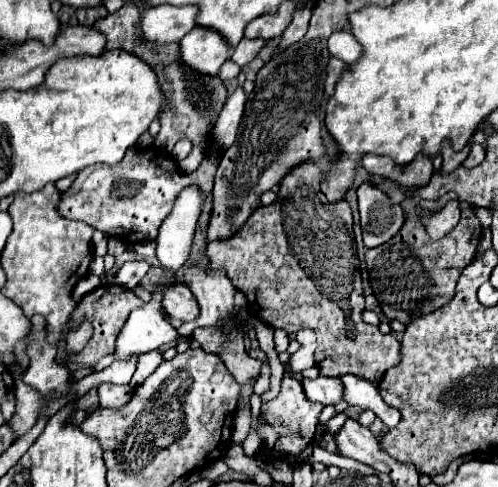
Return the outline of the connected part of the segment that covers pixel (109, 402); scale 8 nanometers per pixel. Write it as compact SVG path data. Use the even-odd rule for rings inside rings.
M100 384L98 386L98 398L100 398L100 408L112 408L112 410L122 410L132 396L132 388L128 384L116 386L116 384Z

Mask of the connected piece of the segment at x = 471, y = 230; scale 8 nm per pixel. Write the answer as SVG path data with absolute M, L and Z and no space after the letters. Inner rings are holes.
M448 192L444 198L434 200L434 202L422 200L418 196L406 198L400 204L406 214L406 222L400 228L400 232L394 238L390 238L386 244L366 250L366 268L370 274L370 286L388 320L400 320L402 324L408 324L410 320L426 312L432 312L434 308L440 308L442 304L448 304L452 300L454 286L464 266L470 264L470 260L474 260L476 248L482 236L482 224L476 216L476 206L462 200L460 224L454 230L450 230L448 236L440 240L432 240L428 236L424 226L420 224L420 218L416 216L416 206L438 210L448 200L456 200L456 198L458 194L454 192Z

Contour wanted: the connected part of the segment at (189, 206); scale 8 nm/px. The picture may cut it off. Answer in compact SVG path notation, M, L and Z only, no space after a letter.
M190 186L182 190L174 204L174 210L160 226L160 234L156 240L156 258L170 272L176 272L188 258L194 228L202 212L202 202L204 200L198 188Z

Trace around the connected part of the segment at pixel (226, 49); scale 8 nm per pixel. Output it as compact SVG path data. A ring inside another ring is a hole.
M196 26L190 30L182 40L182 62L186 66L202 72L202 74L218 74L220 66L230 58L230 44L224 40L224 36L206 26Z

